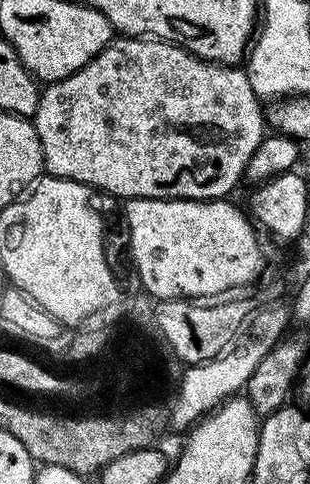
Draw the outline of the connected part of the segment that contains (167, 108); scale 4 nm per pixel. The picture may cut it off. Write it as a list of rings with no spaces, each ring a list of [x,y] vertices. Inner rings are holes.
[[[116,36],[98,56],[90,60],[78,72],[57,82],[49,82],[41,89],[38,108],[34,115],[34,125],[38,140],[42,144],[45,171],[53,178],[69,178],[91,186],[97,192],[105,190],[119,200],[129,198],[195,198],[197,200],[224,200],[236,185],[241,184],[245,170],[254,152],[266,137],[266,110],[260,107],[262,98],[250,86],[247,73],[239,65],[207,62],[190,53],[189,50],[164,42],[160,38],[134,38]]]

